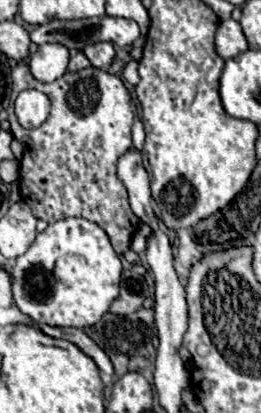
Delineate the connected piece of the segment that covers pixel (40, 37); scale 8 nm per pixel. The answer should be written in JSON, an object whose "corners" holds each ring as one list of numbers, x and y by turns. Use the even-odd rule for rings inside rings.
{"corners":[[111,16,81,18,81,20,49,20,31,32,31,40,37,46,41,46,41,44,63,44,69,50,73,50,73,48,83,50,87,44,95,44,95,42,111,42,115,46,131,46,139,36,141,36,141,32,139,32,139,26,135,24,135,20,111,18]]}

